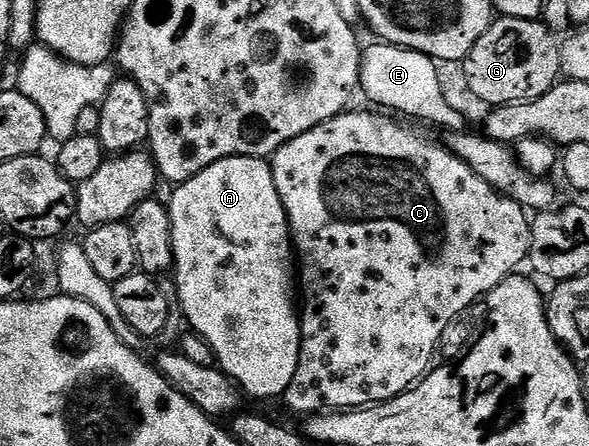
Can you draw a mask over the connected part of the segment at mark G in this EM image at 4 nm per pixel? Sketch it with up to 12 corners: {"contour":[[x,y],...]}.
{"contour":[[495,18],[464,64],[491,108],[559,82],[562,49],[538,19]]}

